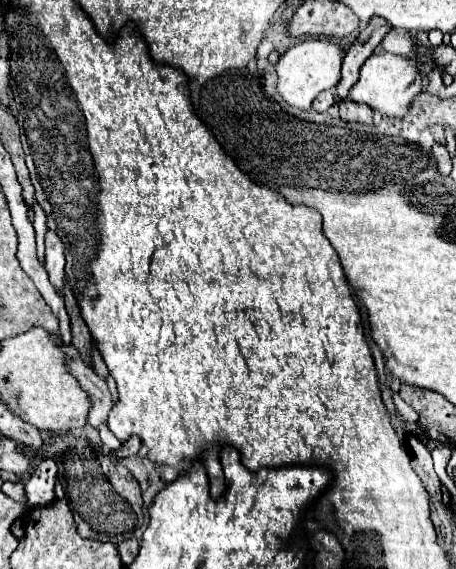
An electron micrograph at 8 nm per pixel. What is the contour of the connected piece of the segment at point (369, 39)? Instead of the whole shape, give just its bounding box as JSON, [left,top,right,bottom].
[337,16,391,98]

